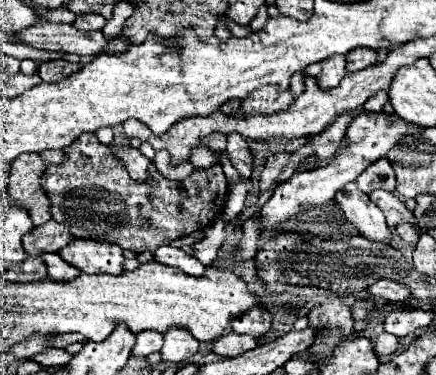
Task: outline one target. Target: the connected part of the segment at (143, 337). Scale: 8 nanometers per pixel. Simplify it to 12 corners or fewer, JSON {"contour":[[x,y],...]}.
{"contour":[[142,331],[136,335],[132,355],[150,355],[162,349],[158,331]]}

